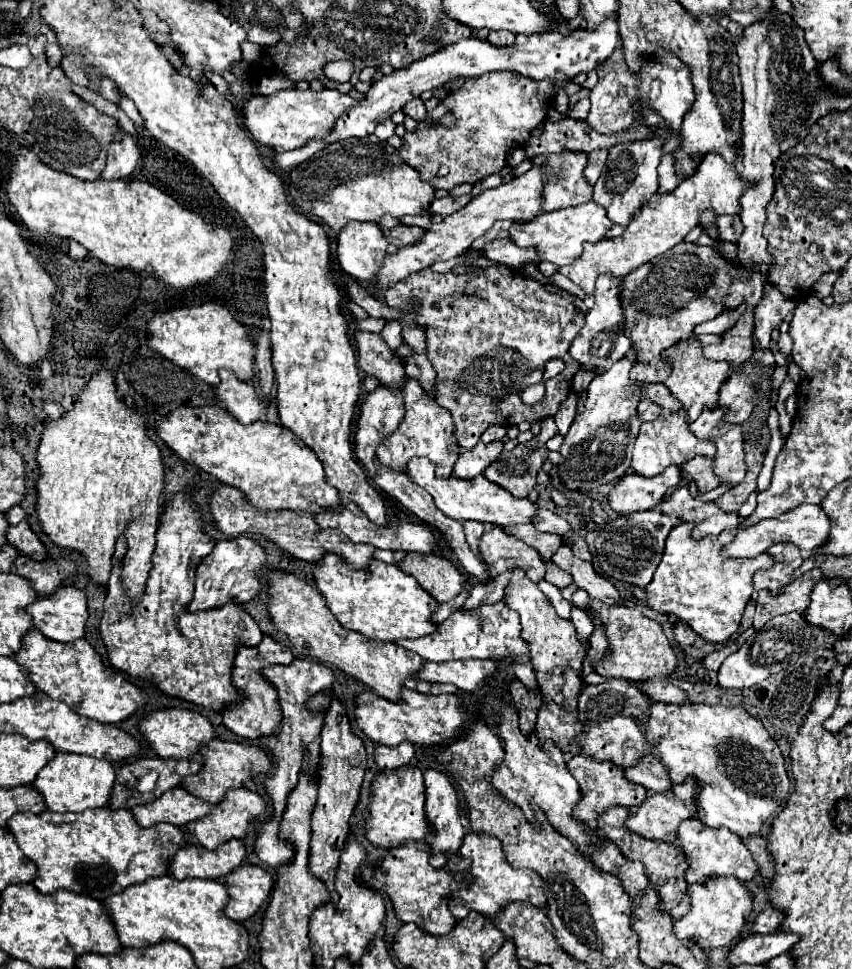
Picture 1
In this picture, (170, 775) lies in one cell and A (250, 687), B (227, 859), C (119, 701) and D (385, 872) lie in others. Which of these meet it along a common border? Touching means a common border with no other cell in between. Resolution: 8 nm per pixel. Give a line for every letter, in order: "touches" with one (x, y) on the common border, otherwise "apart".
A: apart
B: apart
C: apart
D: apart

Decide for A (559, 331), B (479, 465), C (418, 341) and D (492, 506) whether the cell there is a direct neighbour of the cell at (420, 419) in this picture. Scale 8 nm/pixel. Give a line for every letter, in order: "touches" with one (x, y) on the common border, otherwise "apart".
A: touches (452, 421)
B: touches (454, 462)
C: apart
D: touches (431, 464)

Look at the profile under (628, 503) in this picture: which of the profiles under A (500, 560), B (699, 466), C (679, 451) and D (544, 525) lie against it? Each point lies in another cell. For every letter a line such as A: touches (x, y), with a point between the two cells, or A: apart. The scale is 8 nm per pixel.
A: apart
B: touches (681, 474)
C: touches (653, 475)
D: apart

